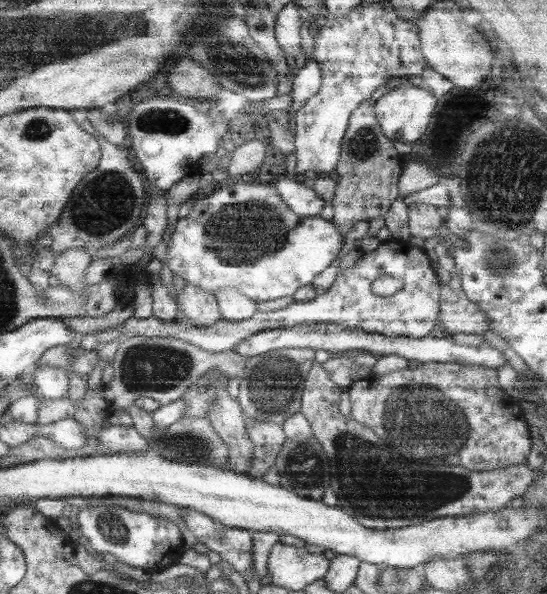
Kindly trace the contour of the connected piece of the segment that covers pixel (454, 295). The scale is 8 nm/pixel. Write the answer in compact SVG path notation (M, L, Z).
M458 275L450 276L447 284L440 285L436 332L449 337L458 333L483 335L488 329L485 314L463 295Z

